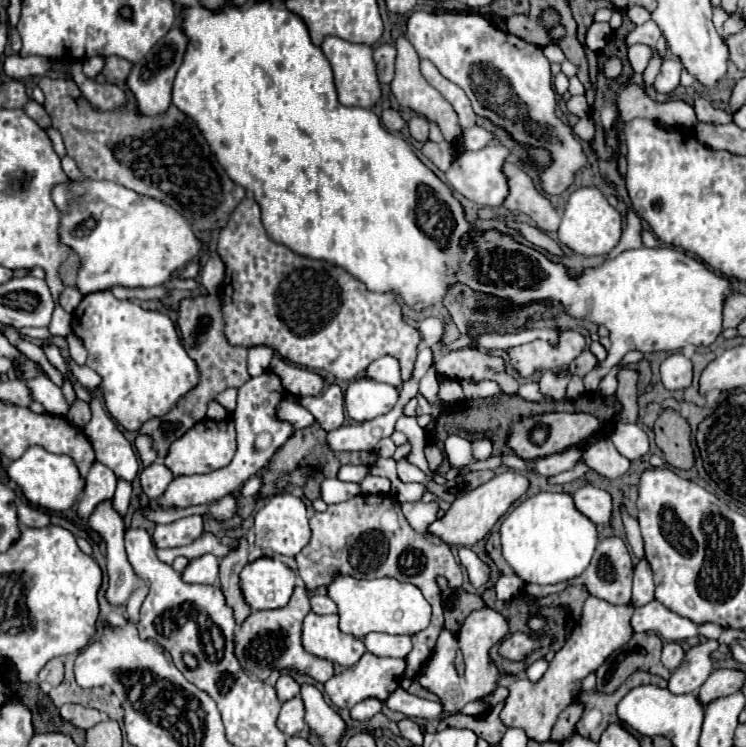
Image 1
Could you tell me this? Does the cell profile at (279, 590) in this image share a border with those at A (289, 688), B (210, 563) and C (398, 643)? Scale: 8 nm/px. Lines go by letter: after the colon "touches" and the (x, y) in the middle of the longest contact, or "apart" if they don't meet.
A: apart
B: apart
C: apart

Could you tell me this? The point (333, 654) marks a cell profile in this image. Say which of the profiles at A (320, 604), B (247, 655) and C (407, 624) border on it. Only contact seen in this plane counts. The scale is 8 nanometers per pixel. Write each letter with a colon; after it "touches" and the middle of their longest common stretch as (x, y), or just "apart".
A: touches (323, 614)
B: touches (309, 652)
C: touches (346, 632)

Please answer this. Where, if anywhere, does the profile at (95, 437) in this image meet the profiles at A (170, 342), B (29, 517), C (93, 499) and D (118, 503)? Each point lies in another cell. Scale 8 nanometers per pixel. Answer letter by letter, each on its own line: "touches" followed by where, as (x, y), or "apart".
A: touches (109, 414)
B: apart
C: touches (108, 468)
D: touches (124, 480)

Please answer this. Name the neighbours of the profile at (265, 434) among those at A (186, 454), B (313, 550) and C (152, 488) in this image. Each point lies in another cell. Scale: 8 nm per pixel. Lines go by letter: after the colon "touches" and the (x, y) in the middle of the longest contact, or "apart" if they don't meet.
A: touches (222, 467)
B: apart
C: touches (166, 488)

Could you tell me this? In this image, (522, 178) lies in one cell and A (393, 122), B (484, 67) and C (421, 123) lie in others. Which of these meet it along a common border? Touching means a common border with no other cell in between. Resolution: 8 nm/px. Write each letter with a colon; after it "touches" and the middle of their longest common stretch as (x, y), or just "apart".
A: apart
B: touches (543, 190)
C: apart

